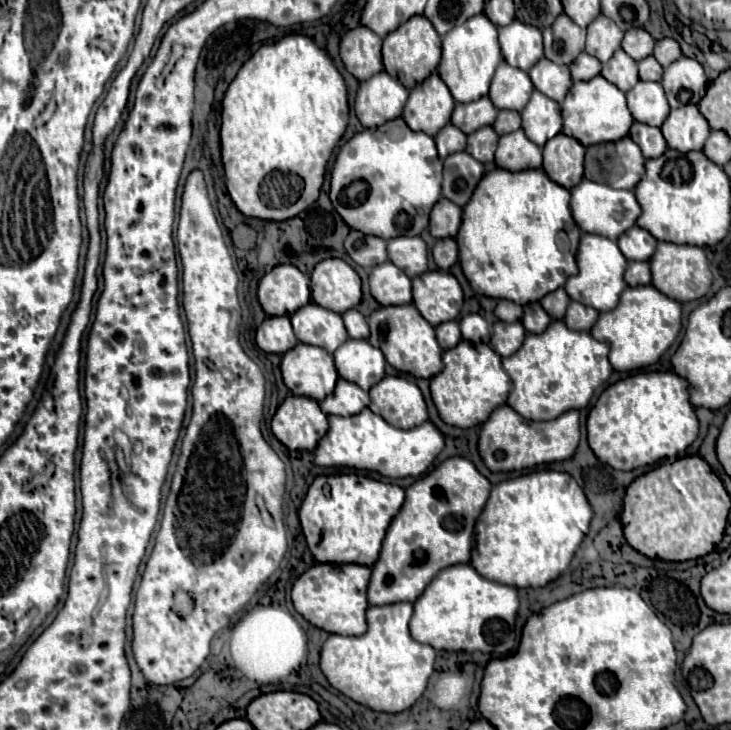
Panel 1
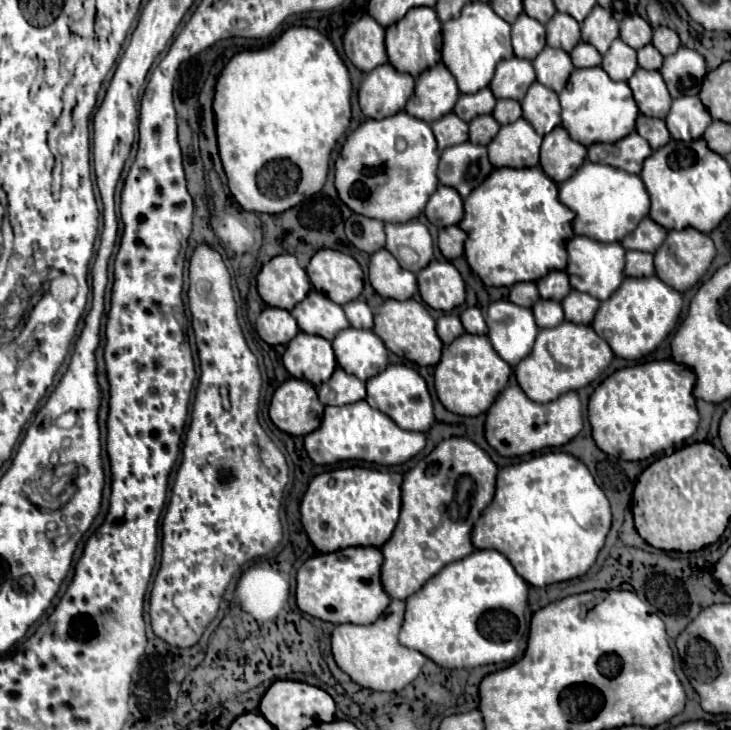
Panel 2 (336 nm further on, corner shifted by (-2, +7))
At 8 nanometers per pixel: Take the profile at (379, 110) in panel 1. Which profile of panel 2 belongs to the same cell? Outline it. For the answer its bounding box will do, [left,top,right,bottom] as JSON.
[358,63,414,119]

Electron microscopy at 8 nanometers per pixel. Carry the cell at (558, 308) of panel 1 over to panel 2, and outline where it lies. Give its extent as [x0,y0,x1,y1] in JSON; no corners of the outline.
[538,271,572,301]

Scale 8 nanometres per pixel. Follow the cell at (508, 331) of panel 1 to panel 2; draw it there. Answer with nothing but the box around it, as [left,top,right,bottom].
[486,301,538,367]

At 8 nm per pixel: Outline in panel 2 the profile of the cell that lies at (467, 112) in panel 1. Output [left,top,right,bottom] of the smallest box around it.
[454,87,496,123]

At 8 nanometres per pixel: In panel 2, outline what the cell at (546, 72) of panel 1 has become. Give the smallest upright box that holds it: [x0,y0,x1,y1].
[532,47,574,93]

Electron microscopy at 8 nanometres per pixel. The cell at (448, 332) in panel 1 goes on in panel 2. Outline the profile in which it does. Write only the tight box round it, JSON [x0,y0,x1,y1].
[436,313,464,345]

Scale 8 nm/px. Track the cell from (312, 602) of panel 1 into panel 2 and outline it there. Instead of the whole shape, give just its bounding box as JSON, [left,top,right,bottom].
[296,547,390,623]

